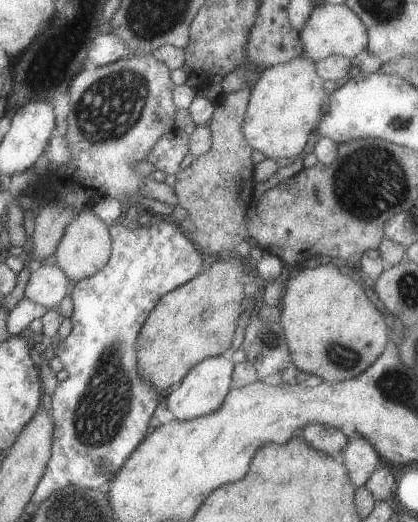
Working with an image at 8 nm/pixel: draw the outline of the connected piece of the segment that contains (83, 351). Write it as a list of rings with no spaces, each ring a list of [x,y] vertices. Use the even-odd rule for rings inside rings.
[[[172,219],[142,228],[130,229],[114,222],[108,227],[111,238],[109,259],[96,274],[75,282],[70,292],[72,328],[63,340],[53,342],[53,354],[60,360],[67,376],[51,394],[51,455],[31,496],[35,504],[68,485],[78,489],[96,489],[105,494],[113,472],[120,468],[132,449],[147,435],[148,420],[160,395],[152,384],[138,374],[136,339],[157,300],[198,275],[202,266],[202,255]],[[99,461],[107,465],[107,473],[99,469]]]

